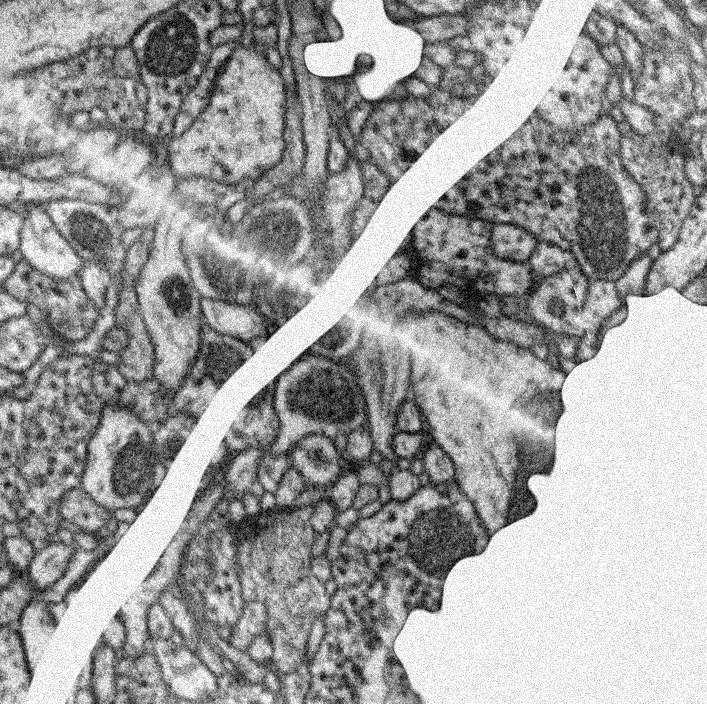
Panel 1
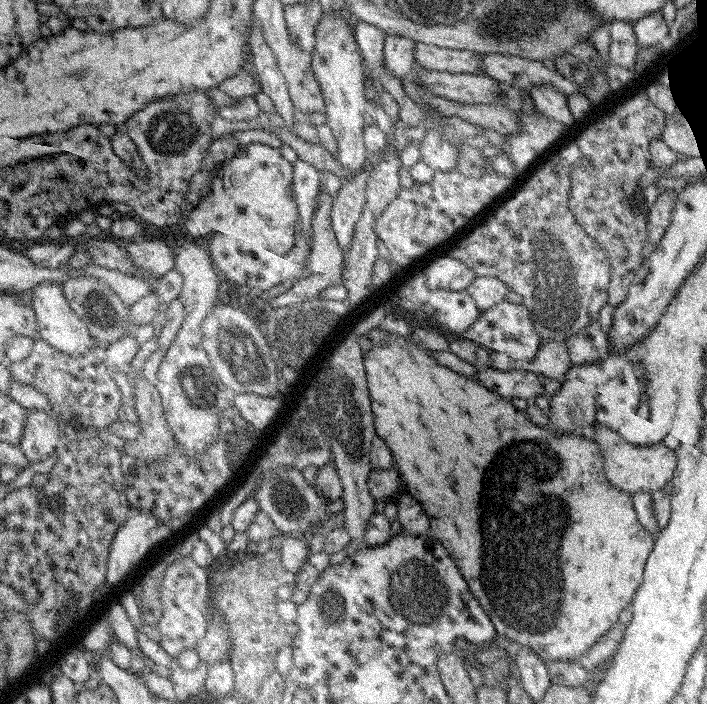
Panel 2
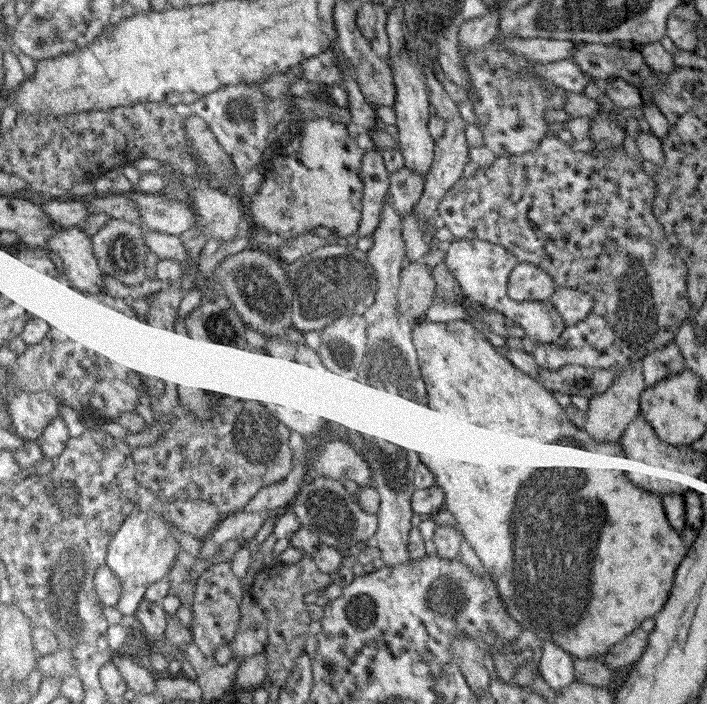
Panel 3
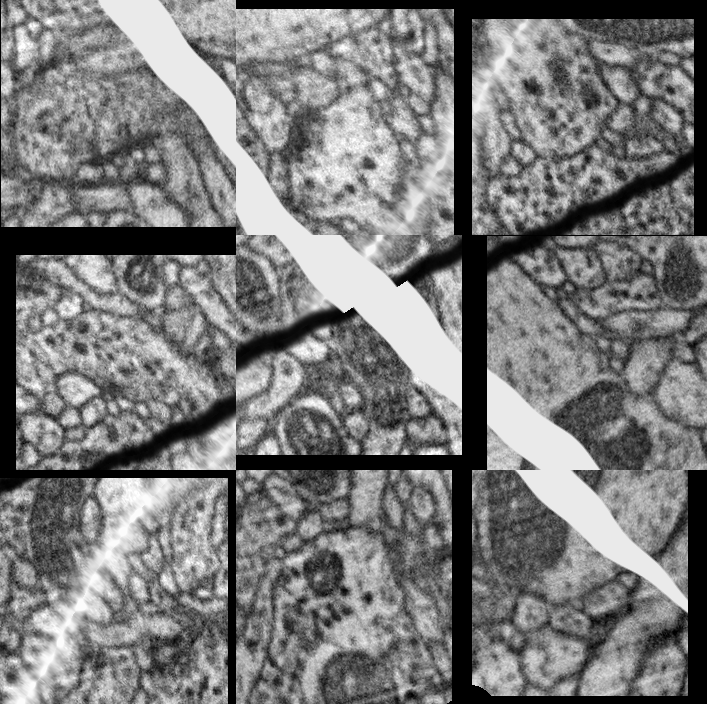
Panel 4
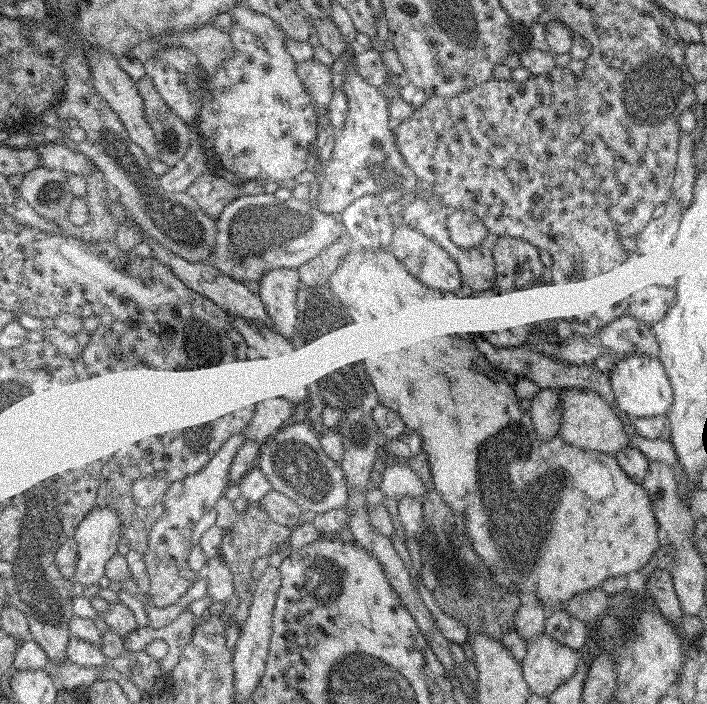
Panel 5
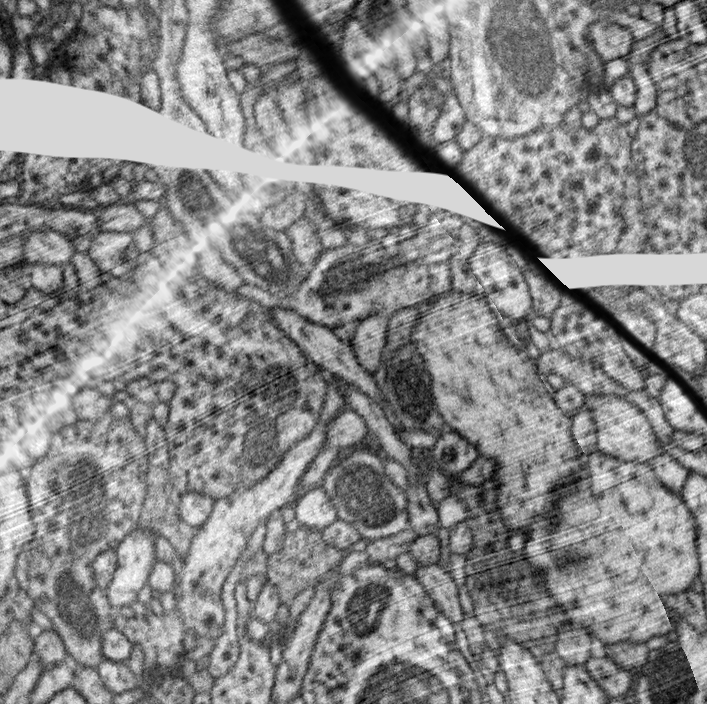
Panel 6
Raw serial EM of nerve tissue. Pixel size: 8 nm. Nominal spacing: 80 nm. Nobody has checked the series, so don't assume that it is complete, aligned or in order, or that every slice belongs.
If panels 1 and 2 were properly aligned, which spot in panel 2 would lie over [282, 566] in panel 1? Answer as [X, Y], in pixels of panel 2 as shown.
[246, 604]

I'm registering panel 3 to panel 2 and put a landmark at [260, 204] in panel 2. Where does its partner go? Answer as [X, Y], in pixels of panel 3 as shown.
[324, 179]

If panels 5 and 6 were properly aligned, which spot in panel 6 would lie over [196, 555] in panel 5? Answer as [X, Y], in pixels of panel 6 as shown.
[242, 580]

